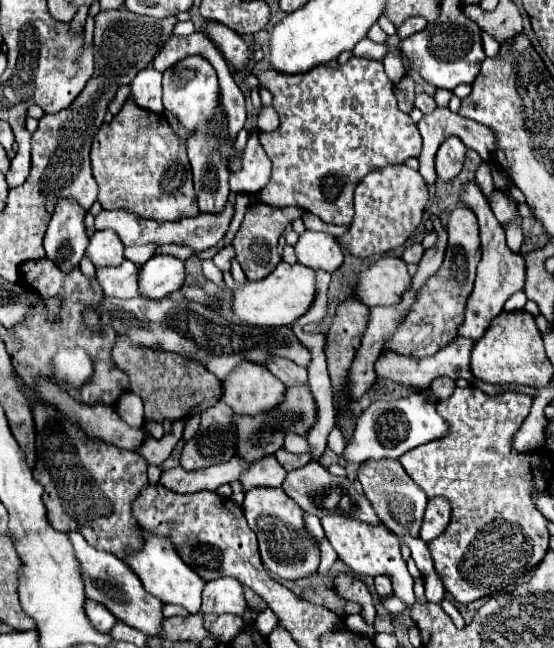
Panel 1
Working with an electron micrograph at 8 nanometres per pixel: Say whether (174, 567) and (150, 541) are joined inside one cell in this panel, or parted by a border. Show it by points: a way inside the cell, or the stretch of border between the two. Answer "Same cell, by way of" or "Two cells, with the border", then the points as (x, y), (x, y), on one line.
Same cell, by way of (172, 566)

